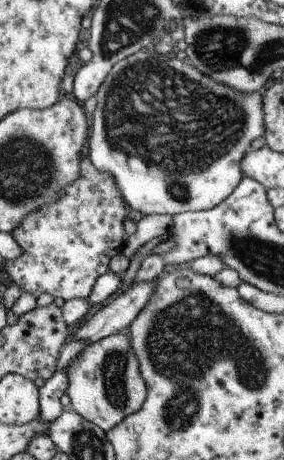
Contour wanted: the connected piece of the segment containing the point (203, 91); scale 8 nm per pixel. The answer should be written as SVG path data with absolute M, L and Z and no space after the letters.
M151 47L137 51L132 55L129 55L127 58L121 59L113 68L111 72L109 72L108 77L104 80L104 83L101 84L101 88L99 88L98 93L96 94L97 105L95 111L90 116L90 134L89 134L89 142L87 142L87 146L89 148L89 156L94 164L95 168L98 168L100 171L111 171L113 173L114 179L120 188L120 191L123 193L125 197L126 204L129 206L130 210L133 213L133 216L149 216L149 215L169 215L169 216L177 216L180 213L186 213L189 211L197 212L197 211L208 211L209 209L215 208L218 204L221 204L223 200L225 200L236 188L237 185L241 182L243 178L242 172L240 169L240 162L242 156L249 150L250 144L252 140L255 138L259 138L264 136L264 132L266 131L266 124L264 120L264 112L263 112L263 103L262 103L262 95L259 93L251 93L250 95L246 95L245 93L237 92L233 90L230 86L216 83L212 78L201 74L188 60L179 60L173 56L165 56L163 53L158 53L155 49Z

